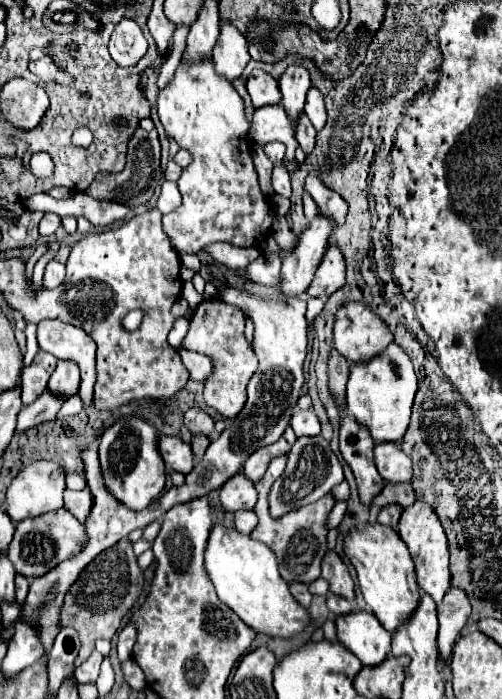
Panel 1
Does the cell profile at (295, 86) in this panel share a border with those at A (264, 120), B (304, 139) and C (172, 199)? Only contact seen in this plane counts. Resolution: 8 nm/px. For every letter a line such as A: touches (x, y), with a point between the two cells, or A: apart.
A: touches (287, 115)
B: touches (297, 119)
C: apart

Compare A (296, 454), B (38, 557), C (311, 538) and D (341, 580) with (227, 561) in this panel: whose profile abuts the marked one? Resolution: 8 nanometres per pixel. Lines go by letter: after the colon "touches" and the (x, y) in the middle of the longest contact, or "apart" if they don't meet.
A: apart
B: apart
C: touches (275, 557)
D: apart

